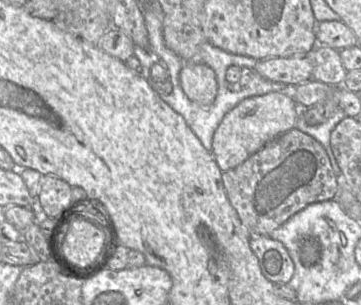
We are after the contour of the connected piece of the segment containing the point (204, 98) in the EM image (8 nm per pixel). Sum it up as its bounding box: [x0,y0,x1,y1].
[179,62,218,106]

